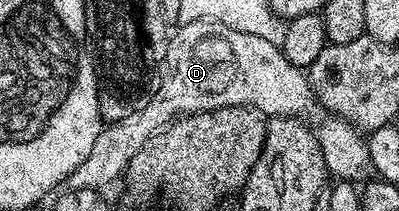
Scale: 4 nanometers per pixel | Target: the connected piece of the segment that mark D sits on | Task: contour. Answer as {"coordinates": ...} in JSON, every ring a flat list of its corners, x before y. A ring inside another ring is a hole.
{"coordinates":[[203,18,175,27,146,108,138,108,134,116,109,122,101,129,86,160,70,172,67,189,103,191,104,186,110,185,119,174,121,177,127,171,134,152,138,152,150,136,164,129,168,123,185,114,200,114,204,110,227,106,253,106,265,116,297,118,307,123,321,146,325,168,333,179,363,179,363,174,370,170,367,141,358,133,356,126,333,114,320,102,307,73,301,67,290,64,277,43]]}

